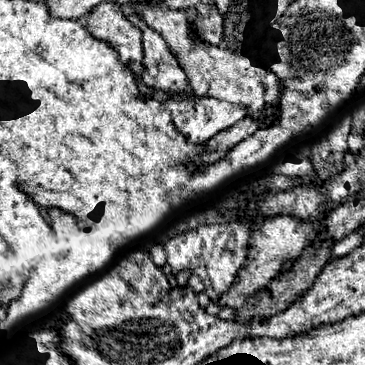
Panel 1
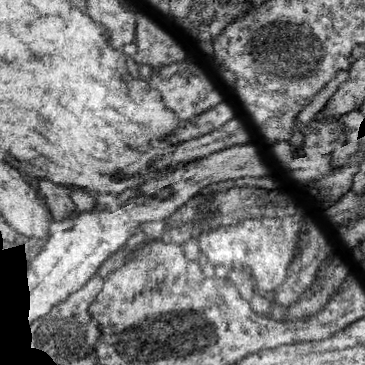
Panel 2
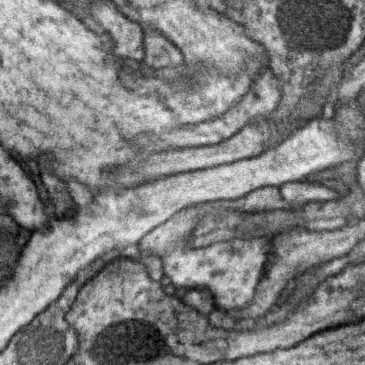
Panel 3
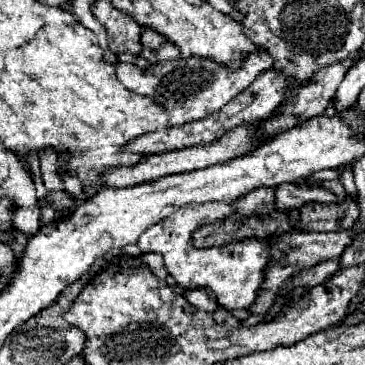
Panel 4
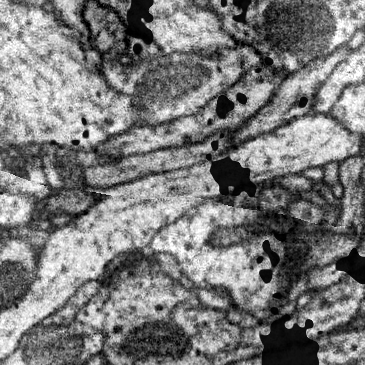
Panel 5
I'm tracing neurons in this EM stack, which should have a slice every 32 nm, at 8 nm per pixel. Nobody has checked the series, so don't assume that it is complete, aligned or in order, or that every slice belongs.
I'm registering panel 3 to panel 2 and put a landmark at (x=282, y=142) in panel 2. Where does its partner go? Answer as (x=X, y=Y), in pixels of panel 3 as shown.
(x=314, y=121)

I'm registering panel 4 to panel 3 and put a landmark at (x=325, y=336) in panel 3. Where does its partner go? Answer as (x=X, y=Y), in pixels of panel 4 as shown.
(x=326, y=336)

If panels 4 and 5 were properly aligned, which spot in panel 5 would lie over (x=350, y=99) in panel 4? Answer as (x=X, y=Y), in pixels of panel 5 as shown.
(x=335, y=99)

